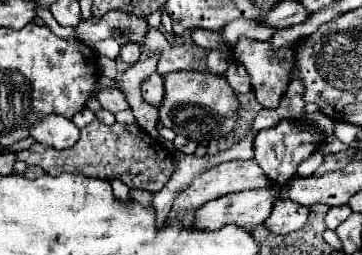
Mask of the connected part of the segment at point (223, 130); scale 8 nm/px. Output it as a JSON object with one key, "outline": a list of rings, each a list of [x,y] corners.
{"outline":[[[170,72],[164,76],[164,100],[160,104],[160,124],[196,142],[220,140],[232,132],[238,120],[238,100],[230,84],[218,74]]]}

